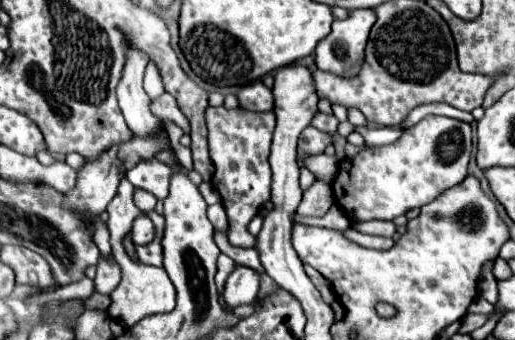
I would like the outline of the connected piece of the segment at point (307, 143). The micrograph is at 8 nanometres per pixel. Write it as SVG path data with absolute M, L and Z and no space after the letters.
M308 126L304 128L304 132L300 135L300 140L298 140L298 150L296 150L296 160L302 166L302 160L304 158L310 158L310 156L316 156L316 154L322 154L324 148L332 142L332 138L320 130L316 130L314 126Z

